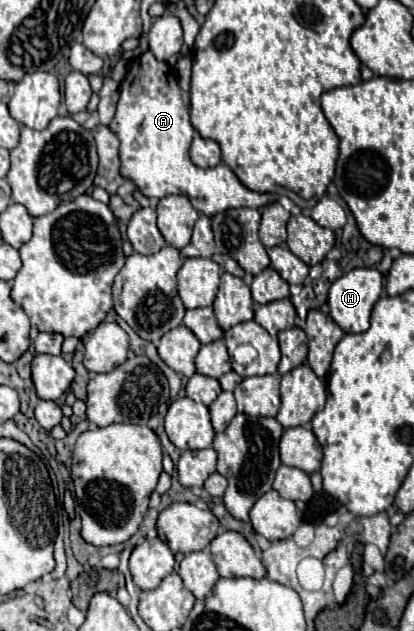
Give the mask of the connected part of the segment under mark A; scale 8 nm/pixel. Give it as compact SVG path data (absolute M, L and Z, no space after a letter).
M152 51L128 63L128 73L120 83L118 109L108 127L120 139L120 173L132 179L146 197L162 199L174 193L186 195L192 207L208 217L230 207L264 207L270 203L270 195L260 195L244 187L228 165L222 163L202 169L192 163L188 151L194 127L188 107L184 107L176 73L166 61L158 61Z

